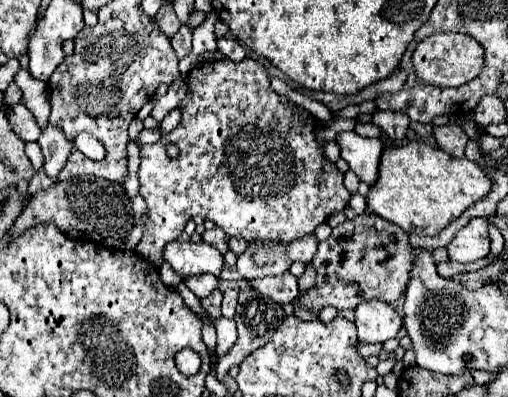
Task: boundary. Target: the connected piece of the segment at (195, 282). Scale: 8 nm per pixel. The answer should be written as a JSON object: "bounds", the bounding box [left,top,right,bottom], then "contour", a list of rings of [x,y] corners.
{"bounds":[184,274,218,298],"contour":[[[198,274],[198,276],[188,276],[184,278],[186,288],[190,288],[198,298],[204,298],[208,294],[212,294],[218,286],[218,278],[212,274]]]}

